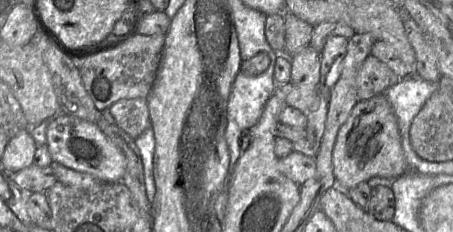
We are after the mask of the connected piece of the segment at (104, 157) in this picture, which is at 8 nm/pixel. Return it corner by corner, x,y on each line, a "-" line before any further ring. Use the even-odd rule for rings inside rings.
57,115
46,123
44,136
53,162
91,174
106,183
122,182
126,170
125,156
96,123
73,116

